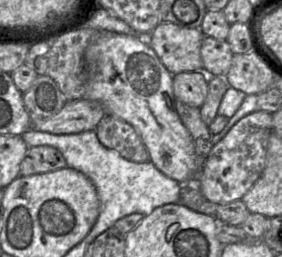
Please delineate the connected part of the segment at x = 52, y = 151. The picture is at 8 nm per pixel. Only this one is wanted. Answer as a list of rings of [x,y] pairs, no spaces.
[[[52,146],[28,147],[20,165],[20,176],[42,174],[67,167],[63,154]]]

